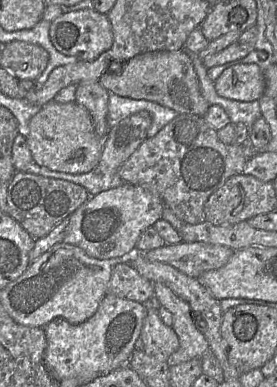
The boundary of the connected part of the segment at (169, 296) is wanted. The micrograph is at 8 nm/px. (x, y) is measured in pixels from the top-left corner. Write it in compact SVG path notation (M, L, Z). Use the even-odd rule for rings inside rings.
M154 284L154 301L173 315L172 328L179 340L178 350L170 356L169 364L178 365L192 359L201 359L210 350L203 333L198 329L190 306L167 286Z

